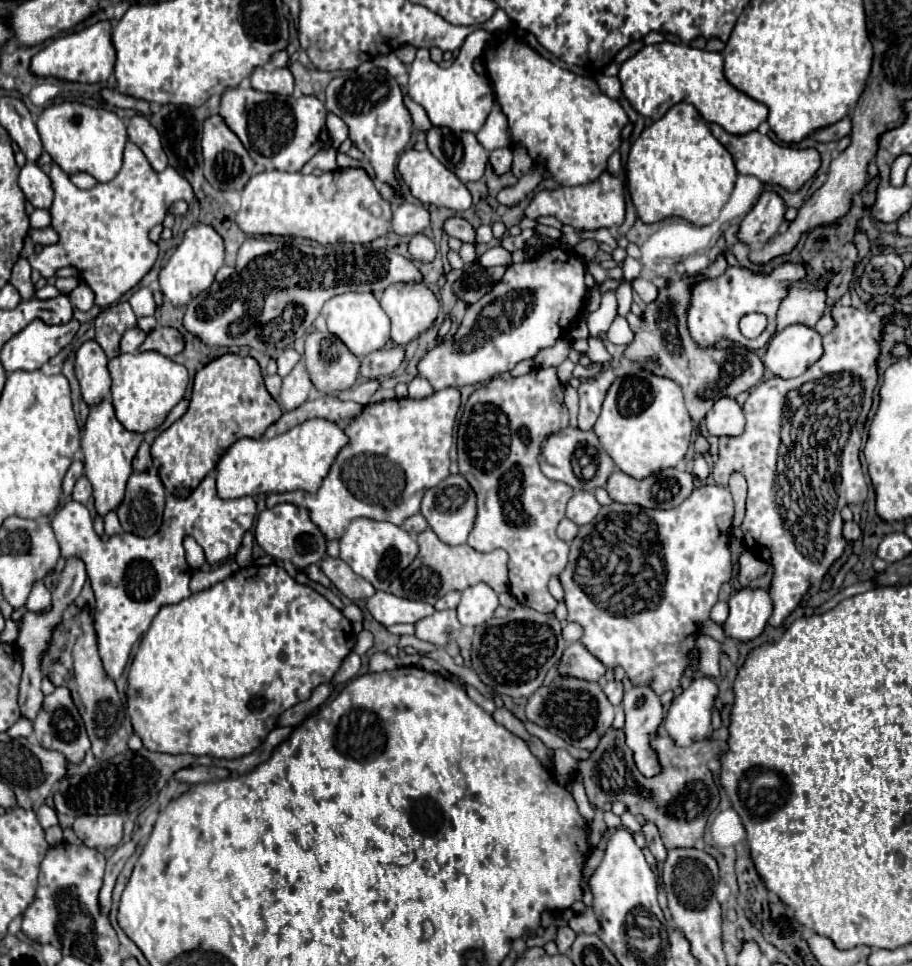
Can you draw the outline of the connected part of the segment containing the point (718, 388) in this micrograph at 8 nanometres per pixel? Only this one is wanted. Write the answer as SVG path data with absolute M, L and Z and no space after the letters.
M673 277L669 287L661 289L659 297L651 305L647 305L643 319L629 313L627 321L635 331L635 339L625 351L627 359L639 361L651 373L675 381L681 387L687 411L695 421L703 419L719 397L737 397L739 393L755 387L765 375L765 365L755 353L727 353L717 347L697 349L695 341L691 341L691 335L687 333L687 305L691 285L701 279L705 277Z

